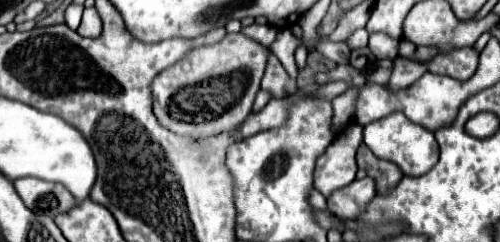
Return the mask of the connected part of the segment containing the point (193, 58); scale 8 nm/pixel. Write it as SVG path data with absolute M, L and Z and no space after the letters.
M228 33L218 43L194 47L184 59L158 73L152 81L154 115L160 125L190 137L218 135L240 125L252 111L268 53L268 47L246 39L242 33Z

